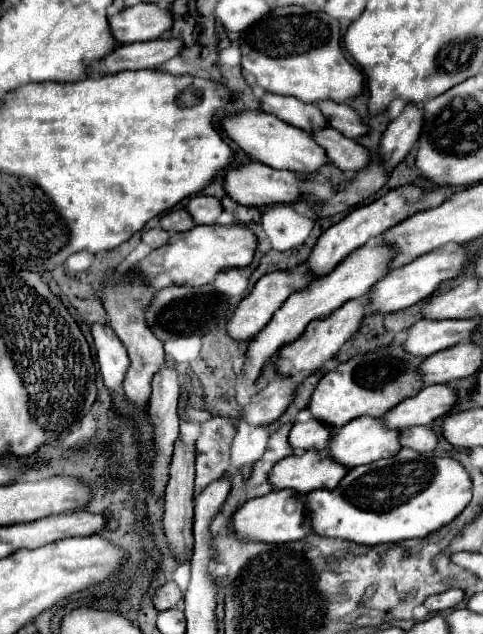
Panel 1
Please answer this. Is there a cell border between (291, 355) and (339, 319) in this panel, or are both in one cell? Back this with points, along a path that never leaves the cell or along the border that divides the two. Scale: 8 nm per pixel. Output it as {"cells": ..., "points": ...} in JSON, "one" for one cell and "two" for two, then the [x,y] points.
{"cells":"one","points":[[297,350],[323,327]]}

